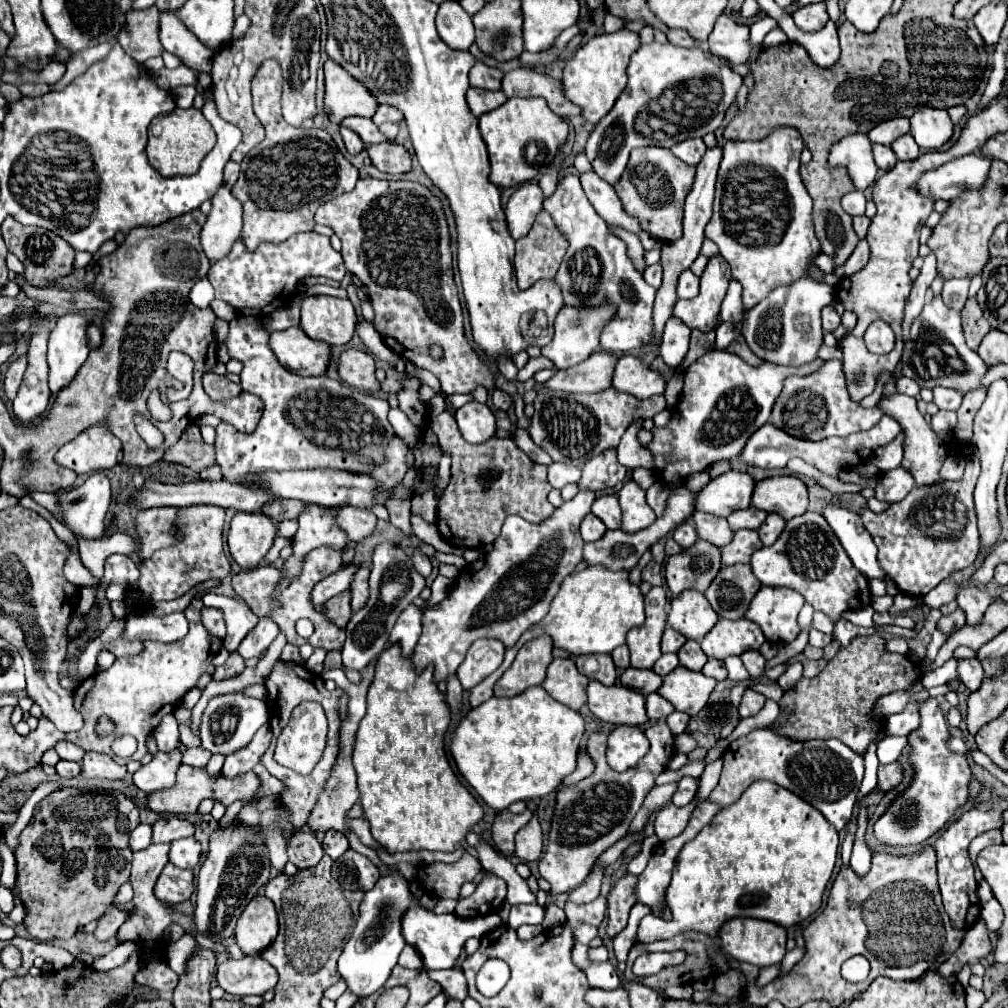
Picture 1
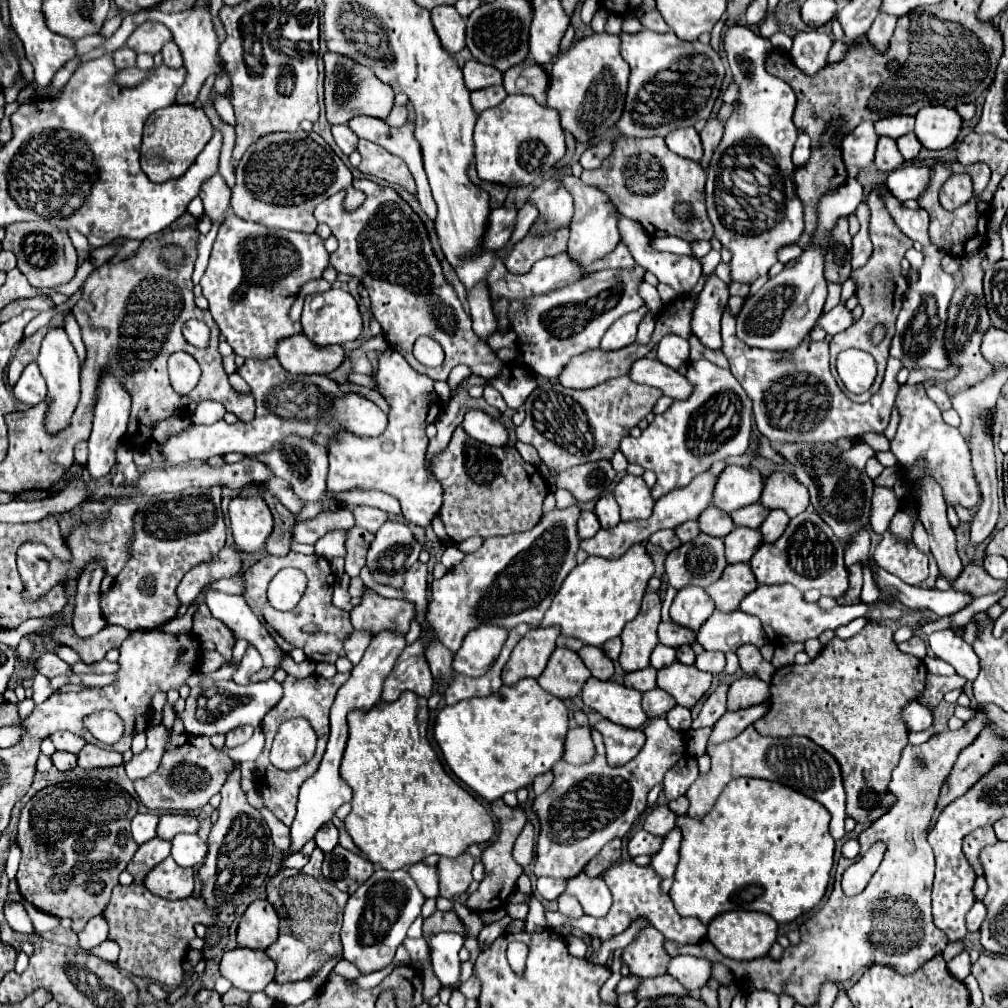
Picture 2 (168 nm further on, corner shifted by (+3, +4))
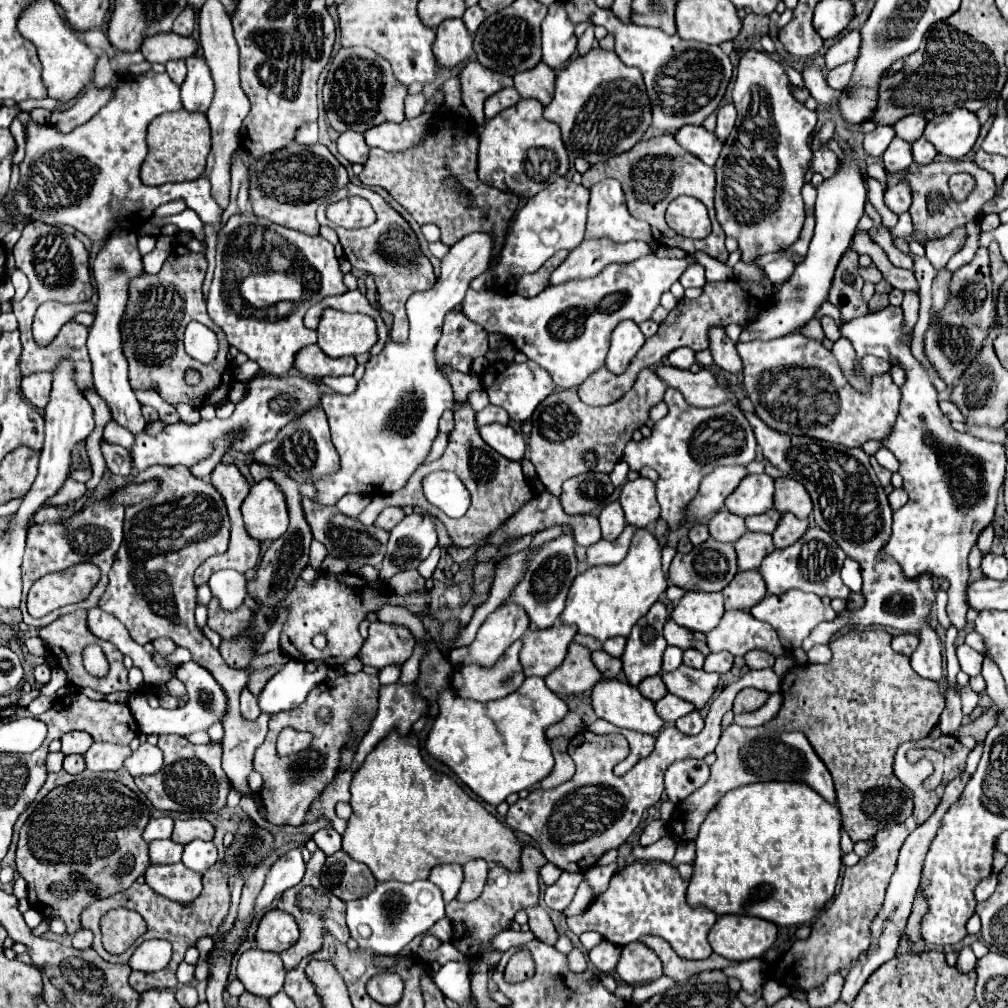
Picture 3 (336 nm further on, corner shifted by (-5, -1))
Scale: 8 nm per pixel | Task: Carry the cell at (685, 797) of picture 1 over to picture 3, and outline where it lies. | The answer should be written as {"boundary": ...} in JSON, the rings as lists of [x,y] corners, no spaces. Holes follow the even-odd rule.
{"boundary":[[[680,760],[666,770],[666,794],[672,804],[680,804],[694,790],[698,790],[710,776],[710,768],[704,760]]]}

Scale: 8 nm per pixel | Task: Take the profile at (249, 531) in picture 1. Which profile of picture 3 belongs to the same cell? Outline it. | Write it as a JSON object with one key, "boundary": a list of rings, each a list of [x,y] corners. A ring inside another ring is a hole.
{"boundary":[[[262,480],[250,488],[242,504],[246,530],[256,540],[278,540],[288,528],[284,494],[272,480]]]}

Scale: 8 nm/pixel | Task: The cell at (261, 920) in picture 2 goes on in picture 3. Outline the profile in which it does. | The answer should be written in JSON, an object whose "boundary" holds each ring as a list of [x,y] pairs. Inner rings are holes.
{"boundary":[[[268,910],[256,930],[256,948],[268,952],[284,952],[298,940],[296,920],[282,910]]]}

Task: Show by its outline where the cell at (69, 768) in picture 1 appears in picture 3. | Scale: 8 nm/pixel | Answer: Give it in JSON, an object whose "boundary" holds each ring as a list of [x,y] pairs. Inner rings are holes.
{"boundary":[[[70,754],[64,758],[64,770],[68,774],[80,774],[84,770],[84,758],[80,754]]]}

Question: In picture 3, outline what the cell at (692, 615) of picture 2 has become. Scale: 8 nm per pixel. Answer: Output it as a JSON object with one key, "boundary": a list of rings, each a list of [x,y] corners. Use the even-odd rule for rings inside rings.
{"boundary":[[[686,592],[672,610],[672,620],[684,628],[710,632],[724,614],[724,598],[720,592]]]}

